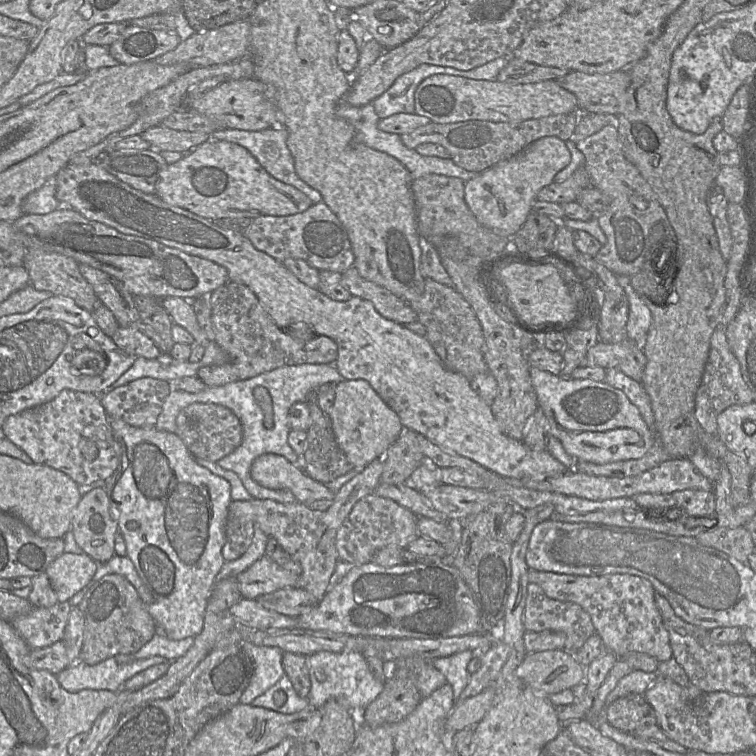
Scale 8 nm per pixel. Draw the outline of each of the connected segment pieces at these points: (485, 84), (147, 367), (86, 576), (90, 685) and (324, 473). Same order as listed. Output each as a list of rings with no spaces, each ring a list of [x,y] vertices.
[[[435,74],[423,80],[415,92],[415,114],[439,124],[468,120],[516,122],[572,112],[578,112],[576,96],[562,88],[557,80],[511,84]]]
[[[166,354],[157,359],[147,359],[137,357],[132,366],[123,373],[111,386],[103,393],[107,393],[119,386],[140,378],[154,378],[173,383],[183,377],[197,376],[200,361],[178,361]]]
[[[64,552],[48,566],[44,573],[58,602],[65,602],[89,583],[96,569],[96,561],[87,554]]]
[[[152,656],[126,664],[117,662],[115,657],[107,658],[95,665],[78,661],[60,671],[56,678],[60,686],[69,692],[83,689],[117,692],[124,682],[134,675],[168,661],[162,656]]]
[[[316,391],[306,400],[311,425],[307,432],[306,450],[302,456],[302,469],[313,480],[326,484],[353,469],[339,448],[329,418],[317,404]]]

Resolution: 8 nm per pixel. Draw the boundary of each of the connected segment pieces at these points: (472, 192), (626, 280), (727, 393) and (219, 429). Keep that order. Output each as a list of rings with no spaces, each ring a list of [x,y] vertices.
[[[547,136],[536,140],[517,155],[477,174],[465,183],[464,200],[476,220],[494,233],[512,238],[526,221],[537,193],[554,182],[555,175],[571,160],[563,140]]]
[[[617,276],[617,280],[628,298],[628,320],[625,336],[635,343],[642,343],[650,329],[652,316],[645,303],[631,285],[631,277]]]
[[[717,327],[711,336],[709,357],[695,396],[695,417],[710,434],[717,434],[717,416],[726,408],[754,402],[752,392],[742,376],[740,363],[730,349],[725,328]]]
[[[192,403],[176,418],[176,433],[196,459],[218,462],[236,450],[243,439],[239,418],[227,407],[214,403]]]

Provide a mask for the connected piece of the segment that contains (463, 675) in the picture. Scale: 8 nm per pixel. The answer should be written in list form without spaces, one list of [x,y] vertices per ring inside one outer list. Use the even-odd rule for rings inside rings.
[[[464,650],[432,661],[432,664],[445,676],[446,683],[449,683],[452,687],[454,706],[468,684],[470,673],[467,671],[467,665],[477,653],[472,650]]]

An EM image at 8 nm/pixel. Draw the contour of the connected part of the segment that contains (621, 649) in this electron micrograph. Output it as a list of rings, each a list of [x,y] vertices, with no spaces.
[[[530,568],[528,579],[539,585],[549,598],[581,606],[590,615],[595,633],[617,657],[631,652],[648,654],[658,662],[672,657],[669,633],[655,604],[655,590],[647,579],[630,574],[581,576]]]

